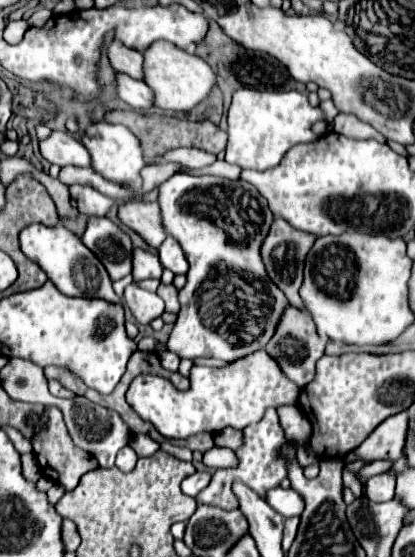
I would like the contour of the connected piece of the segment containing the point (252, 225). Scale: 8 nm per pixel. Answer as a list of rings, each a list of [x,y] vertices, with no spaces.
[[[178,173],[158,187],[158,203],[162,207],[162,227],[170,237],[174,237],[182,245],[186,259],[190,263],[188,281],[178,293],[180,311],[168,339],[168,349],[176,353],[180,359],[198,359],[208,355],[222,361],[236,361],[252,351],[264,349],[264,345],[274,333],[272,327],[278,323],[284,307],[288,305],[284,293],[268,281],[268,275],[260,259],[260,243],[268,235],[268,229],[274,221],[274,215],[268,209],[266,199],[258,193],[254,185],[242,179],[230,181],[210,175],[194,177],[188,173]]]

